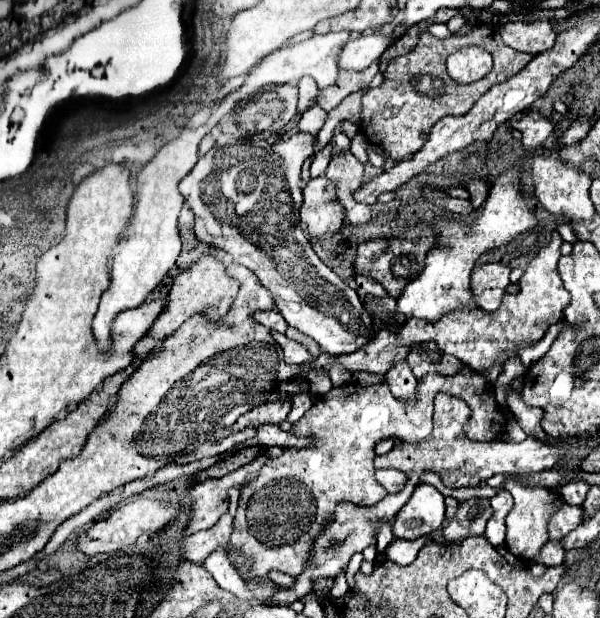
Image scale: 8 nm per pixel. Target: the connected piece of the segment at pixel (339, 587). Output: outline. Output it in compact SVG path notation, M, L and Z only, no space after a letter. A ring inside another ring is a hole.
M346 569L343 570L343 572L341 572L341 574L338 574L334 578L335 584L334 584L333 588L330 590L330 594L332 597L334 597L334 598L341 597L347 591L349 591L349 586L346 582L345 574L346 574Z

